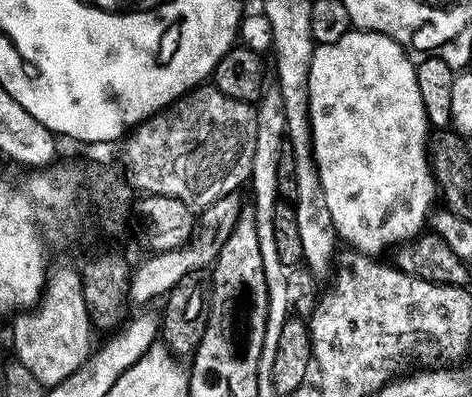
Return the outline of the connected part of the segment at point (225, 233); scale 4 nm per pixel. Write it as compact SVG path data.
M238 194L226 195L217 201L213 201L198 212L197 222L192 230L190 239L177 251L161 251L148 254L147 260L131 272L131 278L127 284L127 294L130 302L151 303L154 299L162 300L185 277L193 271L207 269L214 264L221 245L229 239L229 233L233 231L233 225L237 221L241 204Z

